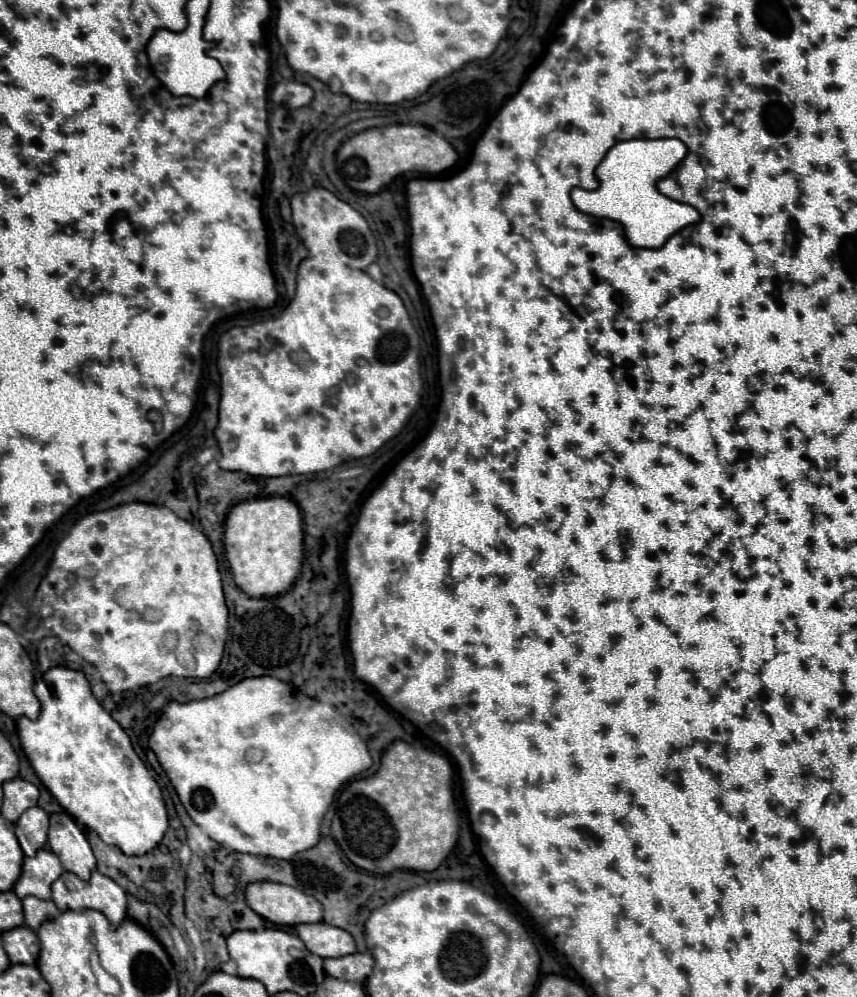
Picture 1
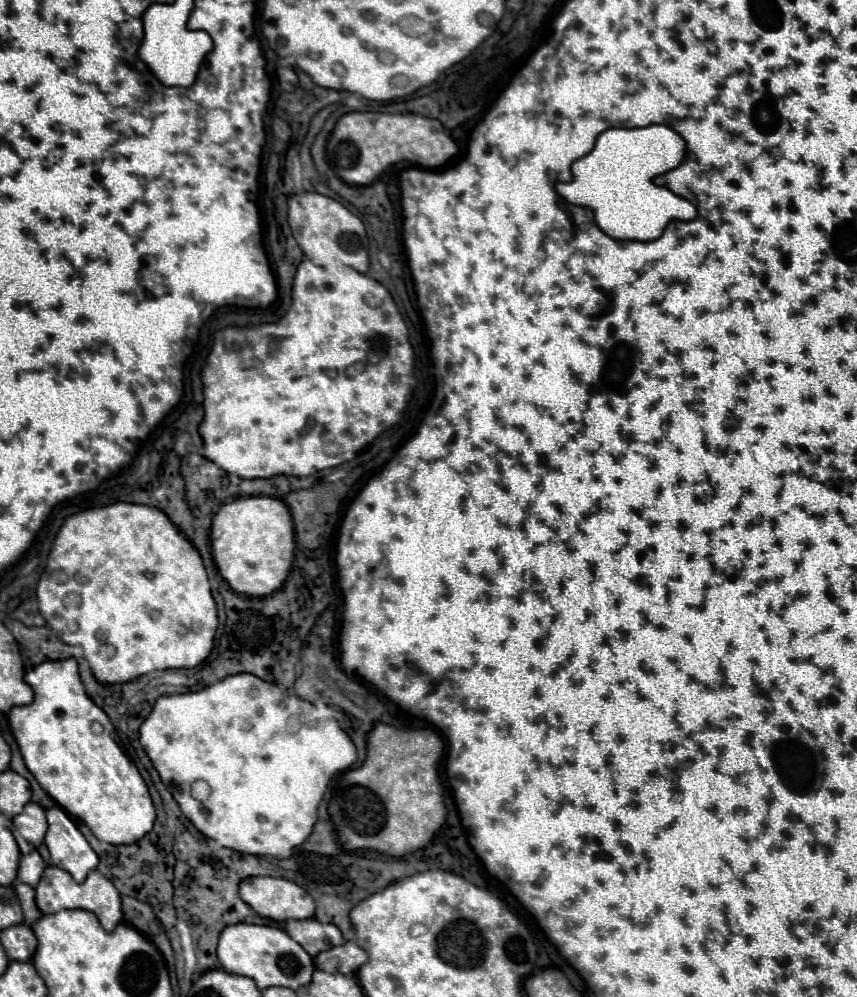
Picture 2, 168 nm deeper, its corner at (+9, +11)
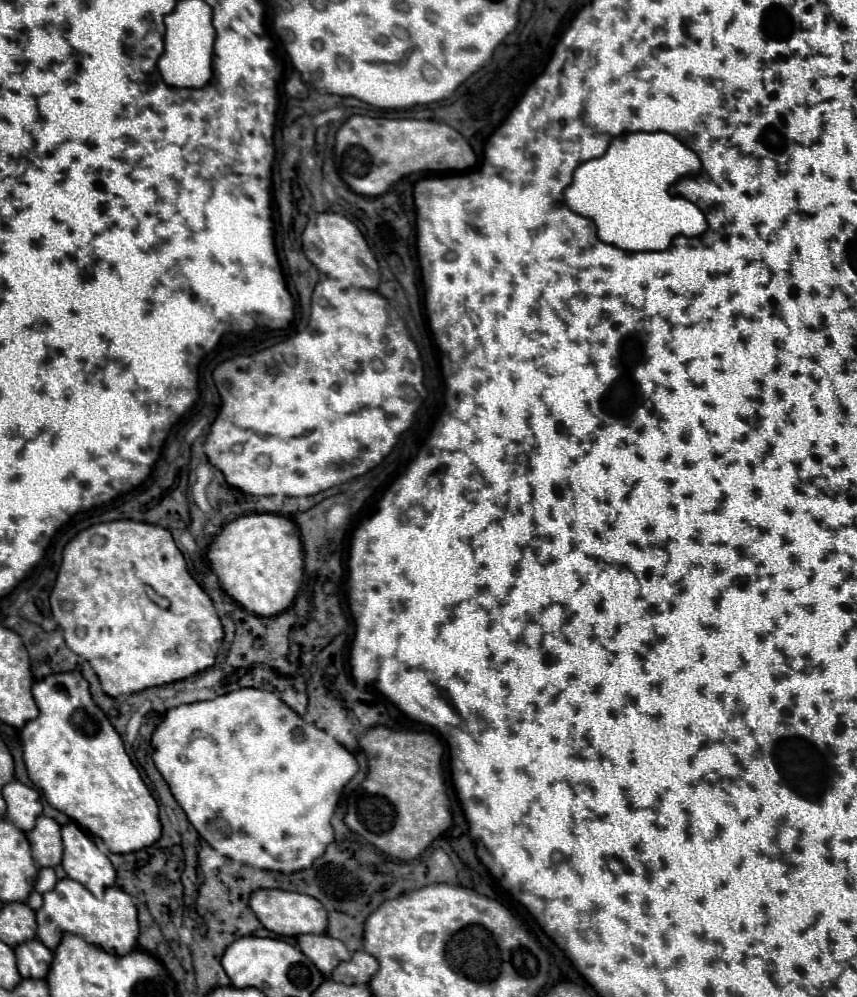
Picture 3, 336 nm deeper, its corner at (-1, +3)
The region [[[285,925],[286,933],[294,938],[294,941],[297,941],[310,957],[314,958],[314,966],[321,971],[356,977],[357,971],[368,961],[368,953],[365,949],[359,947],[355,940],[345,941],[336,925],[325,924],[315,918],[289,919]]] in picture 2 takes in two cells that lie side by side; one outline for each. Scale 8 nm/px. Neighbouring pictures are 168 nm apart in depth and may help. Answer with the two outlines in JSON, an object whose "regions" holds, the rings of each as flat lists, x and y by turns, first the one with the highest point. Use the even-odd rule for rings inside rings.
{"regions":[[[315,918,289,919,285,925,286,933,312,958,345,942,341,930,336,925,325,924]],[[345,941,343,945,319,953,314,958,314,966,326,973,342,973,356,977,360,967,368,961,368,953,355,943]]]}

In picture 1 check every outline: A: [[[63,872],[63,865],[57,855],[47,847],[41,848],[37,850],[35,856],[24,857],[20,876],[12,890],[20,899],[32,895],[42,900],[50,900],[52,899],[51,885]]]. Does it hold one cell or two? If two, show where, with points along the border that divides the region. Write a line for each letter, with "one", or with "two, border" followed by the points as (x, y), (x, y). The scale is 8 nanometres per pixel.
A: one

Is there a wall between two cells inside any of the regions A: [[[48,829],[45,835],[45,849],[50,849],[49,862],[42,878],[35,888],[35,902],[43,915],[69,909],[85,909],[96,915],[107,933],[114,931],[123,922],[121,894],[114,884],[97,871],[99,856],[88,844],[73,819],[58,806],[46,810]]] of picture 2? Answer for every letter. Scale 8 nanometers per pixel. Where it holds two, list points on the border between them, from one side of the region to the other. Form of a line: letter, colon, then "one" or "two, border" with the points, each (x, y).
A: two, border (49, 862), (63, 868), (80, 883), (94, 869), (96, 870)

